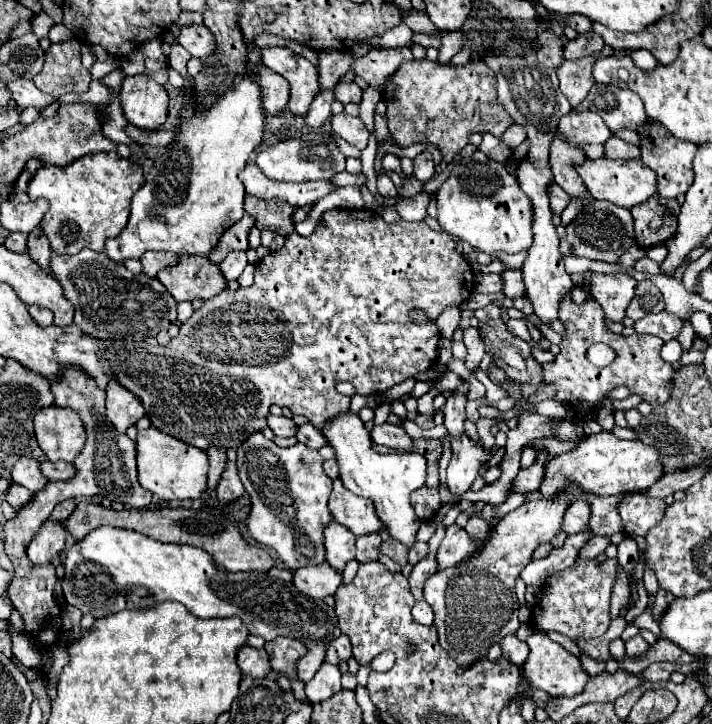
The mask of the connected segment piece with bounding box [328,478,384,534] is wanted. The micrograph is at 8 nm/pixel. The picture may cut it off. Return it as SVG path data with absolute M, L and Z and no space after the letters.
M338 478L334 480L328 508L332 512L332 518L338 524L344 524L354 534L368 534L368 532L384 530L384 526L380 524L380 518L376 516L372 508L372 500L356 496L348 488L344 488L344 484Z

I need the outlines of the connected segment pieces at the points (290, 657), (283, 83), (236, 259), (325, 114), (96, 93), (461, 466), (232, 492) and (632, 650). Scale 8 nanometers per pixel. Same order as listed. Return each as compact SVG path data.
M276 638L272 642L268 642L264 646L264 650L270 656L270 664L272 664L272 672L276 676L288 676L288 678L296 678L296 664L298 660L304 656L306 648L304 644L300 644L298 640L292 638Z
M254 50L248 54L248 60L252 60L252 72L260 76L260 84L264 84L264 110L268 114L280 114L286 110L290 100L290 84L284 76L272 72L270 68L264 68L260 64L260 52Z
M234 250L224 258L224 262L220 264L220 270L222 270L226 280L236 280L242 274L242 270L246 268L246 264L248 264L246 252L244 250Z
M332 90L320 92L320 94L316 96L316 100L312 102L312 106L310 106L310 112L308 112L308 116L306 116L306 124L312 126L312 128L322 126L322 124L332 116L330 106L332 106L334 100L336 100L336 98L334 98L334 92L332 92Z
M92 82L88 92L77 94L75 92L67 93L58 98L54 102L60 104L70 104L70 102L84 102L84 104L110 104L110 94L112 90L106 88L102 82Z
M434 426L426 430L426 434L432 434L434 438L448 438L452 442L452 460L446 470L446 486L450 496L454 498L454 502L448 502L448 504L456 508L460 506L460 496L470 490L474 478L478 476L480 462L484 462L488 454L484 452L482 444L474 444L466 434L460 440L452 440L446 434L444 426Z
M228 450L228 468L216 488L216 498L222 506L228 506L230 502L238 500L244 496L244 486L238 478L238 472L236 472L236 450Z
M638 634L638 636L634 636L634 638L630 638L628 642L626 642L626 656L630 656L630 658L638 658L638 656L642 656L644 652L648 652L648 642Z

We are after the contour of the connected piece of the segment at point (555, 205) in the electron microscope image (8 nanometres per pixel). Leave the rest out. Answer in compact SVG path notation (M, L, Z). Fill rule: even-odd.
M552 184L550 188L550 206L552 206L552 212L554 214L560 214L570 202L570 196L558 186L558 184Z

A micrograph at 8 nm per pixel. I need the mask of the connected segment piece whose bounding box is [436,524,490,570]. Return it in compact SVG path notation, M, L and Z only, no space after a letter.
M452 524L446 528L446 536L440 544L440 550L436 554L438 560L438 570L456 566L462 560L468 560L476 554L480 554L480 550L486 546L486 542L490 540L490 534L486 540L474 540L468 536L468 532L464 528L460 528L458 524Z

